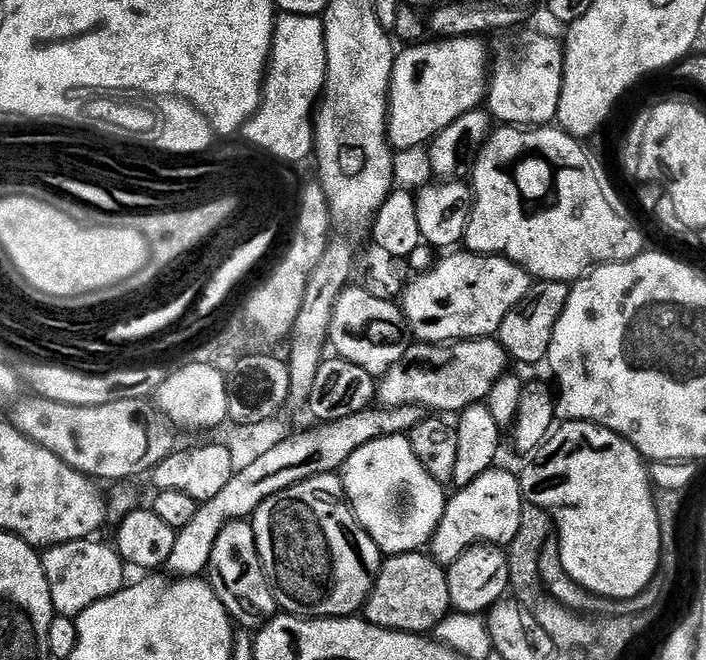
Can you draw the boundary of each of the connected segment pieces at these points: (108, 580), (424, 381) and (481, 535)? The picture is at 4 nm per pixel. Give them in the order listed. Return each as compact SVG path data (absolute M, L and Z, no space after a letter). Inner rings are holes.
M99 539L75 540L55 544L43 553L44 573L50 586L50 598L55 615L81 616L94 602L102 602L126 587L126 565L111 543L99 544Z
M496 338L462 340L447 346L428 346L423 350L421 356L413 355L401 364L395 364L379 381L378 400L381 405L397 408L414 404L426 410L433 408L436 414L460 414L465 408L487 401L492 387L509 371L508 351Z
M499 466L493 467L453 493L445 503L440 524L430 541L432 559L442 566L447 566L474 544L507 546L512 543L512 539L518 533L522 508L526 503L524 495L520 492L520 481L515 471L503 472Z

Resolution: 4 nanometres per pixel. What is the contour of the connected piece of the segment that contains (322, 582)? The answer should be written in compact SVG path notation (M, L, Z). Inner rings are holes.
M327 472L321 476L310 478L306 482L298 482L294 487L287 488L270 498L266 498L258 506L258 510L251 517L250 523L254 530L254 538L258 542L260 565L268 575L268 583L272 585L272 593L276 595L277 605L287 615L301 618L352 618L363 609L368 600L368 595L372 593L372 582L380 573L382 553L378 545L370 538L367 530L356 521L356 515L352 512L352 505L348 503L348 498L344 494L343 479L339 475Z

